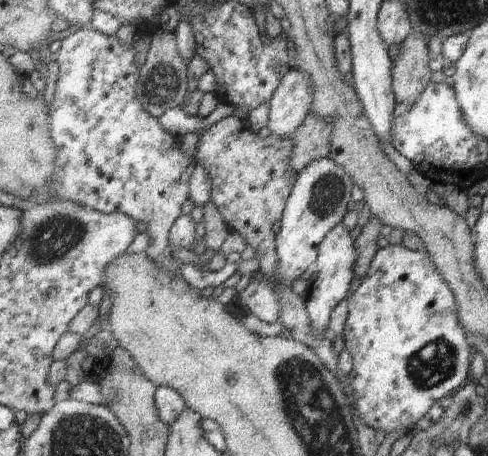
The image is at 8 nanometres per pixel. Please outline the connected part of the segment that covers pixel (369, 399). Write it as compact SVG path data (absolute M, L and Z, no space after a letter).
M397 239L379 249L361 286L348 295L348 318L341 333L352 359L351 399L355 413L379 438L400 429L408 432L431 410L433 403L447 397L457 385L463 385L469 365L469 347L463 337L455 297L437 271L427 250L412 251Z

